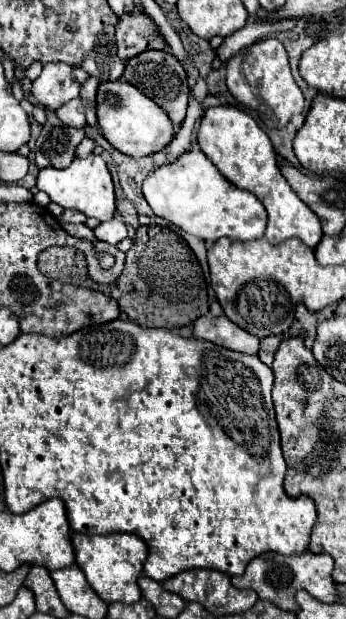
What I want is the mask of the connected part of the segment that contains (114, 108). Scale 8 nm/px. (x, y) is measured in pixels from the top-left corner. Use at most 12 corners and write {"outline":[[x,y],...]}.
{"outline":[[122,79],[100,83],[104,139],[154,155],[174,139],[166,111]]}

